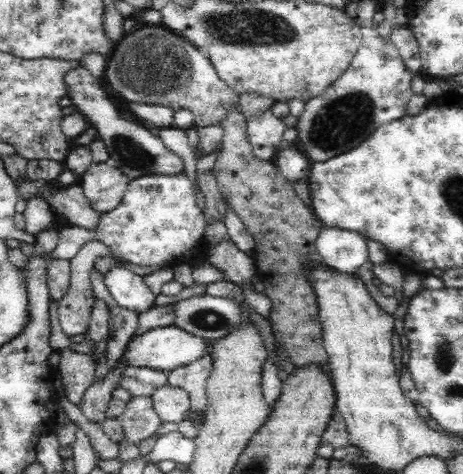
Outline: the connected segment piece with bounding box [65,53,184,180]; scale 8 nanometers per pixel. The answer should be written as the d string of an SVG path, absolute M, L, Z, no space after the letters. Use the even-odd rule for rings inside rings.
M93 53L80 61L80 66L65 75L67 96L76 112L82 114L90 127L96 129L96 138L106 145L109 161L120 169L130 180L146 174L179 174L184 171L182 160L162 143L159 136L152 136L148 128L133 118L125 118L124 112L108 98L106 90L100 86L99 78L106 70L105 56Z

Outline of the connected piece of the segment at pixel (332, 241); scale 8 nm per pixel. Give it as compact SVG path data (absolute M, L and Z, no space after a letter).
M322 227L315 245L323 264L340 272L356 272L368 260L367 238L351 230Z

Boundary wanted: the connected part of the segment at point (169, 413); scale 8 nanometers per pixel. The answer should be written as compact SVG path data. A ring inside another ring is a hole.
M170 385L156 389L151 394L154 410L161 417L162 422L180 422L184 420L186 412L191 408L189 392Z

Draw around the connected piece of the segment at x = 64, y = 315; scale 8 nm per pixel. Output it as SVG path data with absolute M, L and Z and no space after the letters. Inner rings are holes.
M93 240L87 242L80 248L78 254L69 260L71 268L70 286L66 296L62 298L62 300L59 300L58 305L59 323L62 331L64 331L64 334L68 335L68 337L84 334L88 328L92 304L94 304L95 300L92 285L90 284L90 270L92 270L94 260L96 260L98 256L110 256L110 247L106 246L103 242Z

